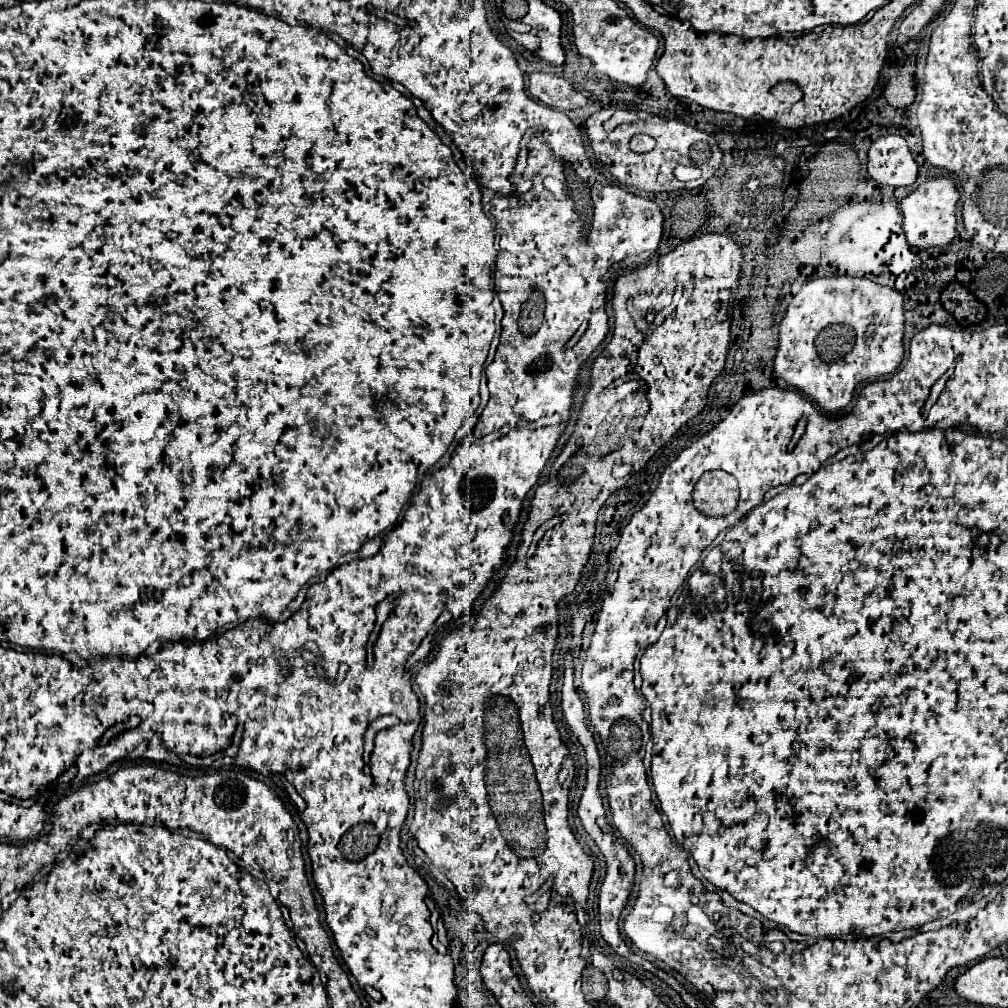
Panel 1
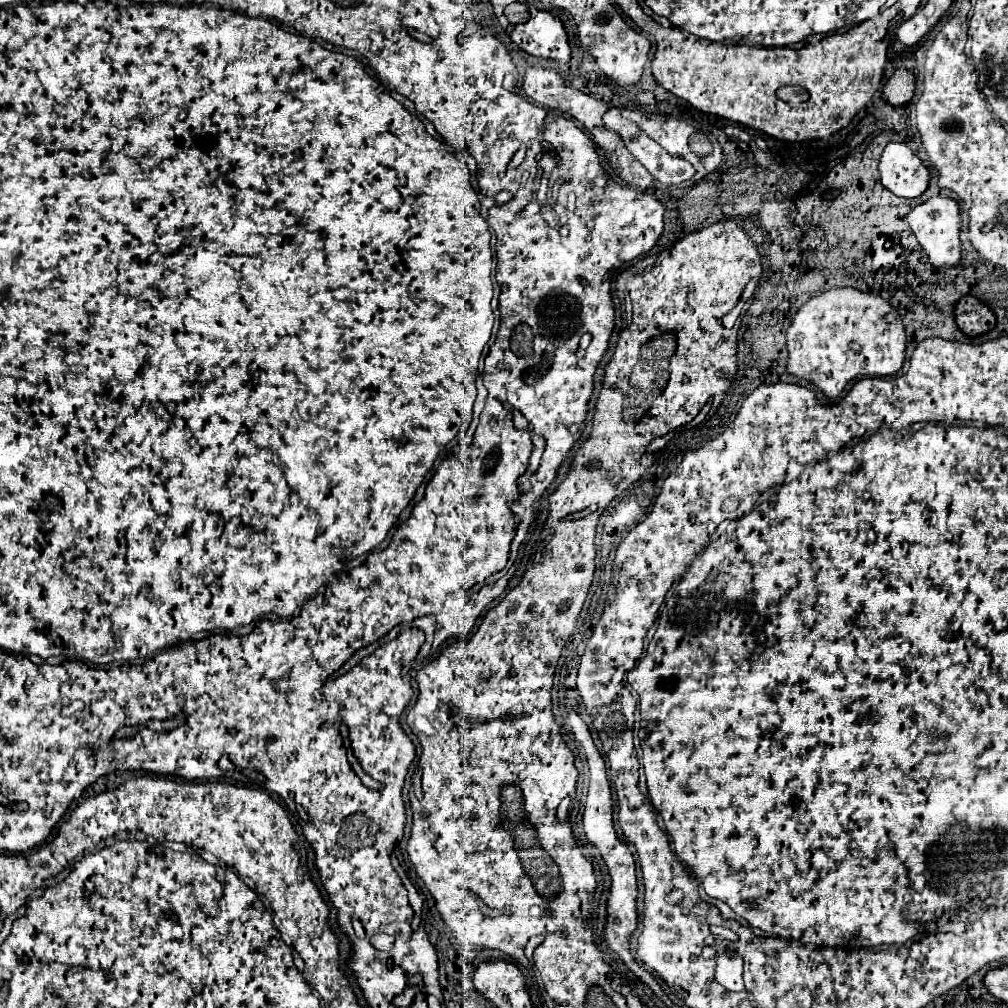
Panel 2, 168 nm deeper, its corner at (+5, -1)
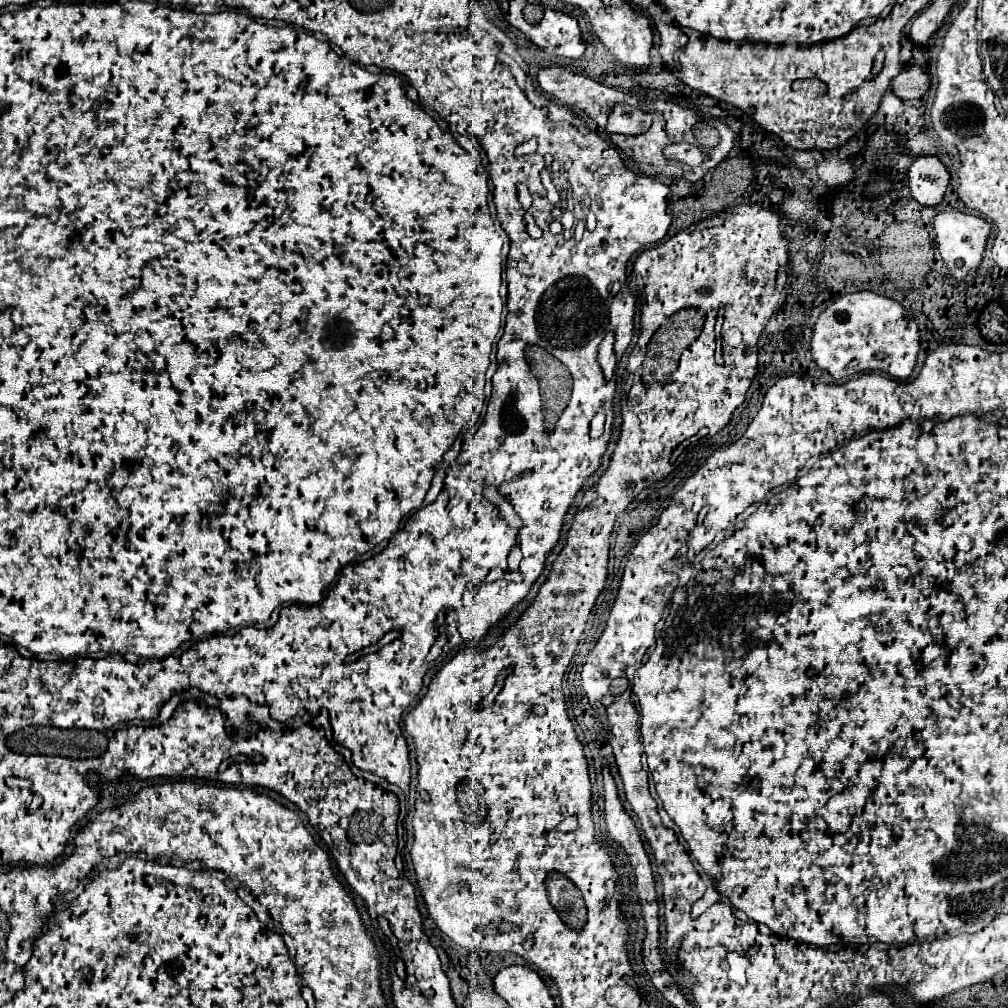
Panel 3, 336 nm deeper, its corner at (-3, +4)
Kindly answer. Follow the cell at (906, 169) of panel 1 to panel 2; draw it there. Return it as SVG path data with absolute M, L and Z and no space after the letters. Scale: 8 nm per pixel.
M890 142L878 162L882 186L902 198L916 198L928 188L928 168L900 142Z

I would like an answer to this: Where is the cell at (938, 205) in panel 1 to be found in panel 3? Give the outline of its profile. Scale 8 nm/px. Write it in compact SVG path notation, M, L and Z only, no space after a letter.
M942 211L934 219L934 231L936 231L938 251L940 251L942 259L944 259L944 263L948 265L952 277L958 279L958 281L964 281L964 283L972 281L976 277L976 273L978 273L980 263L982 263L986 241L990 237L992 225L988 221L984 221L982 217L976 217L972 213L964 213L964 211Z

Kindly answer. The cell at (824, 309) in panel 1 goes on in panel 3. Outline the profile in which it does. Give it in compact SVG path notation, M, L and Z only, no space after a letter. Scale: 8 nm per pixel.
M870 291L850 293L834 301L818 317L812 337L812 357L836 381L864 371L884 371L894 379L908 379L920 353L918 323L906 317L896 301Z

